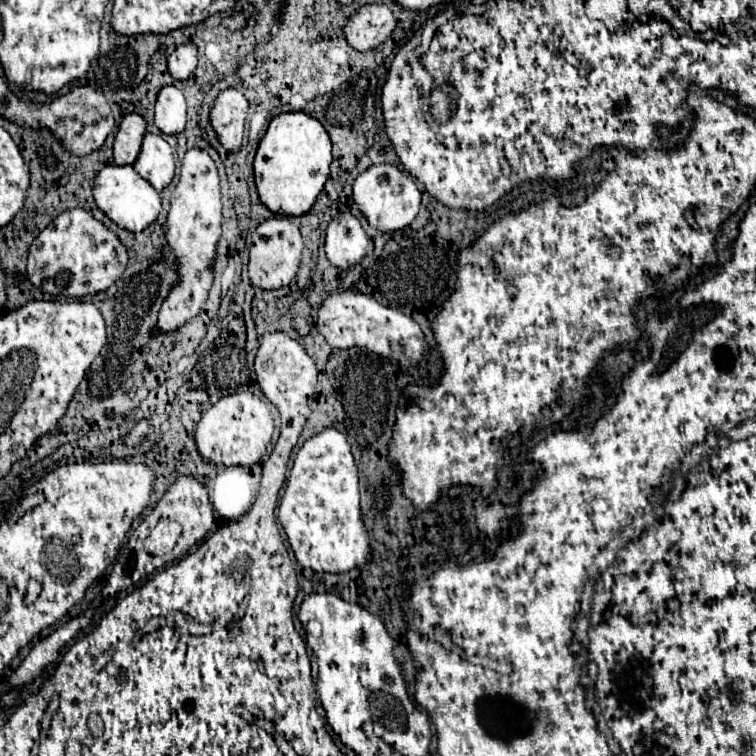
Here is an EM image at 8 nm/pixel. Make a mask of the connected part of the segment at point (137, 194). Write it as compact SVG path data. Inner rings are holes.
M106 165L94 177L92 197L98 209L102 209L106 217L110 217L110 221L114 221L120 229L128 229L132 233L144 231L160 215L160 193L146 179L142 179L132 165Z

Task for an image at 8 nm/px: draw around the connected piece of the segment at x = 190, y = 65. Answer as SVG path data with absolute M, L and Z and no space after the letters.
M186 43L178 47L170 57L168 57L168 71L176 81L186 81L190 73L196 69L198 63L198 51L196 45Z

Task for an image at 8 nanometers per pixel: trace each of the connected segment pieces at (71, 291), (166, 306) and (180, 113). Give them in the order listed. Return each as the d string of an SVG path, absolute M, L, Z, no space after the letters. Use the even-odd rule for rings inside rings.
M70 209L56 217L30 245L28 279L50 295L84 297L108 289L124 273L126 261L126 247L112 231L84 209ZM62 273L68 273L68 277L60 277Z
M188 149L182 161L180 181L170 199L170 211L166 217L166 241L178 261L178 281L164 299L156 327L162 333L180 329L188 319L196 317L202 311L202 305L208 299L208 291L214 281L212 267L216 263L216 245L220 241L222 227L222 201L220 201L220 183L218 169L210 155L200 149Z
M168 85L158 93L154 123L164 135L176 135L176 133L184 131L186 101L184 101L184 95L178 87Z

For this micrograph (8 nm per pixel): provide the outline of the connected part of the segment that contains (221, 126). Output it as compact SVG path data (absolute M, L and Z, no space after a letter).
M228 87L222 89L210 107L210 125L228 153L238 153L244 139L244 119L248 113L248 101L242 91Z

